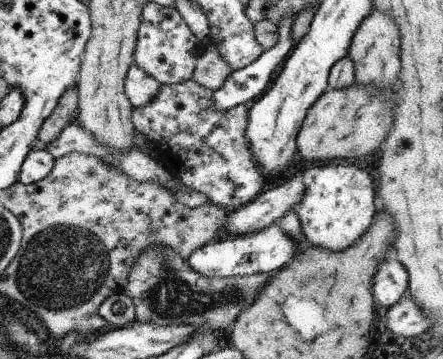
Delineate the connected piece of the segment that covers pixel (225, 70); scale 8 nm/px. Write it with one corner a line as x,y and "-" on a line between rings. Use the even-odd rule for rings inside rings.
209,42
205,50
198,54
192,78
197,84
215,92
233,71
221,58
217,47

